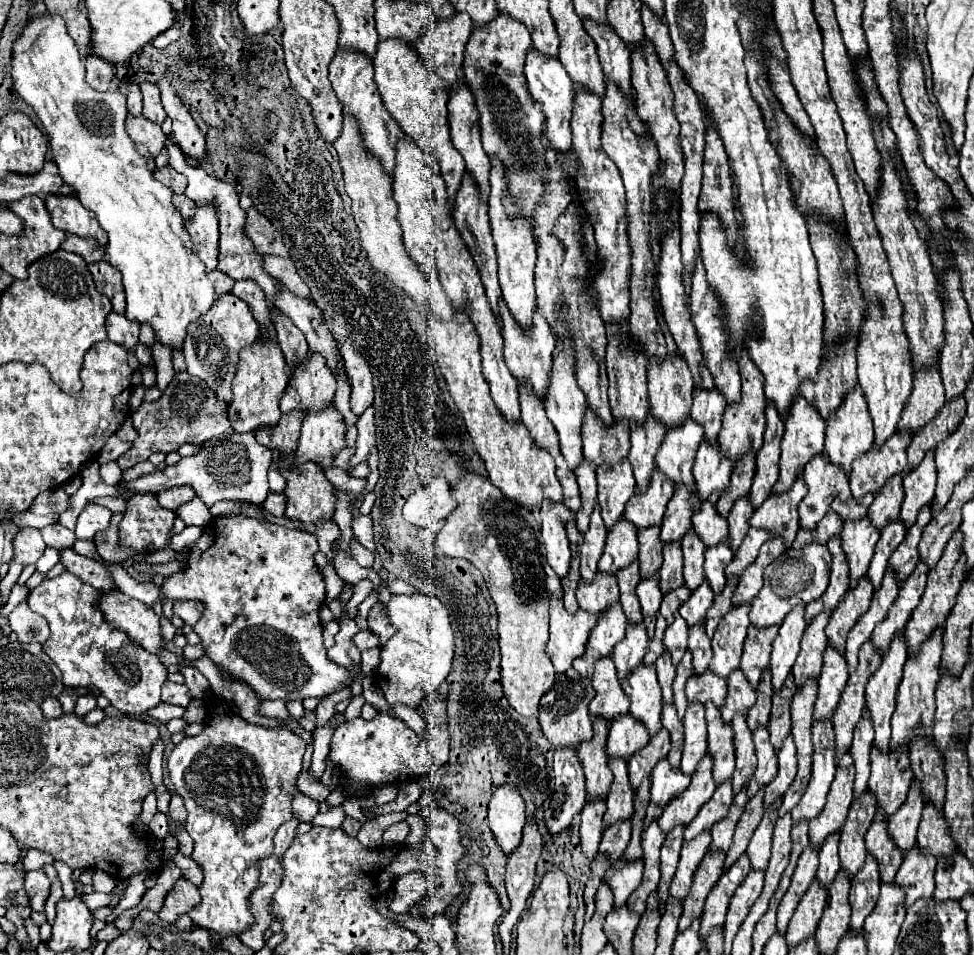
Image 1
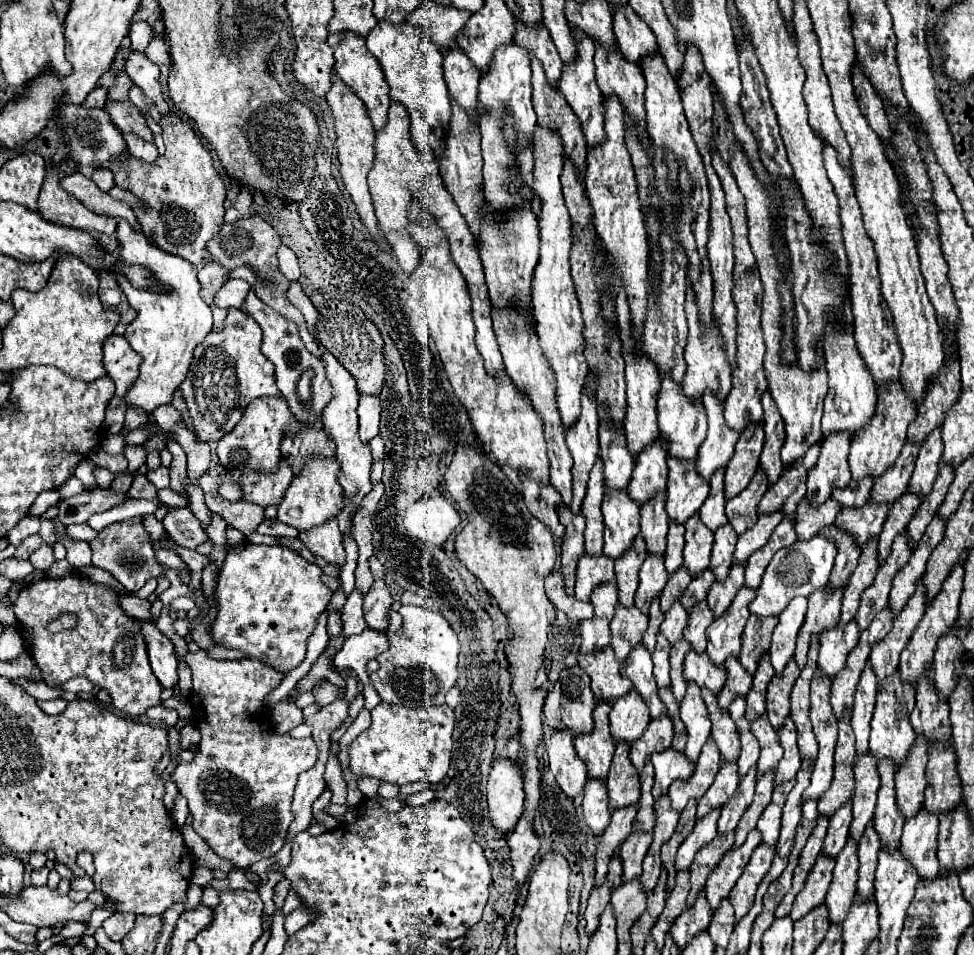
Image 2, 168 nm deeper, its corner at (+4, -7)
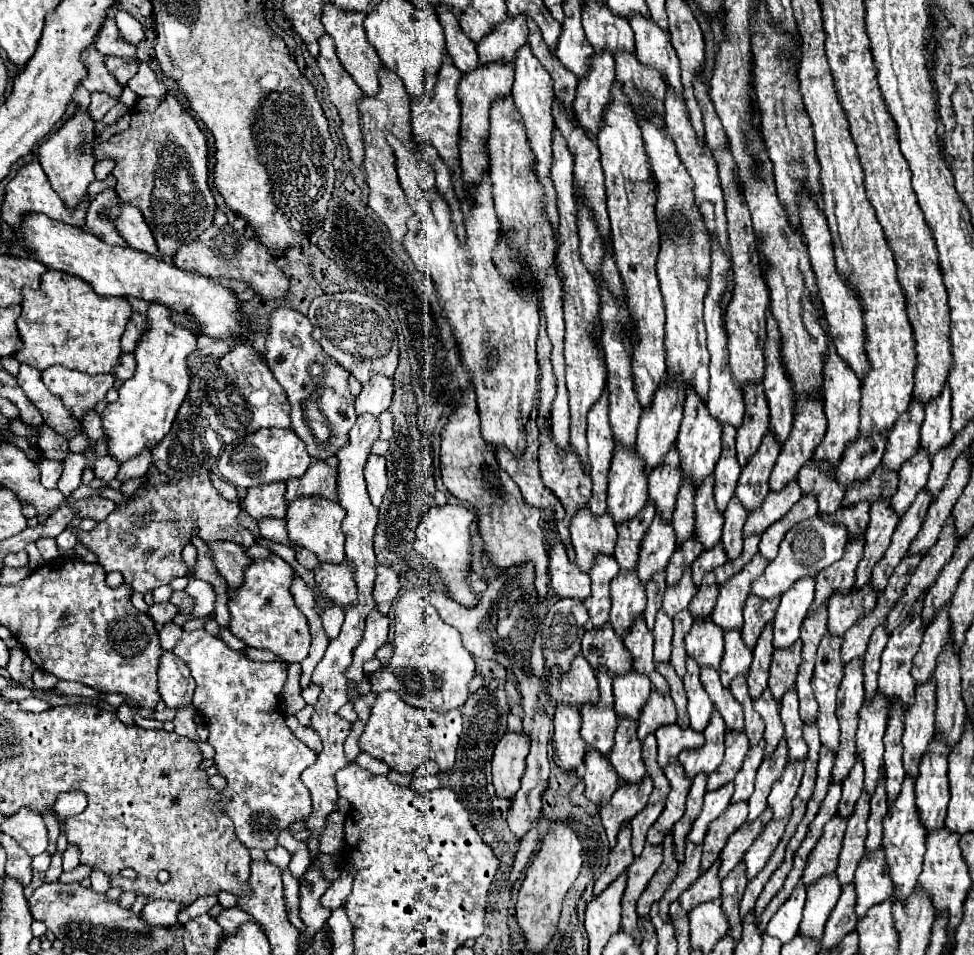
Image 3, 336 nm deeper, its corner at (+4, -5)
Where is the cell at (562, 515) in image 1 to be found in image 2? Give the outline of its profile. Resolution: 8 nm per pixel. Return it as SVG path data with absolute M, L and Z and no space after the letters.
M519 476L519 478L523 482L523 498L525 498L525 504L527 504L529 512L535 518L539 518L551 530L555 542L561 544L565 528L557 520L557 510L561 506L559 492L553 490L553 486L539 486L529 476Z

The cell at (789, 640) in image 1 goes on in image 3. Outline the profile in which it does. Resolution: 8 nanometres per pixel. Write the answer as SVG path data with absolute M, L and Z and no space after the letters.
M803 578L803 582L795 582L787 594L781 596L781 604L775 612L775 648L787 648L793 646L799 640L801 624L807 616L807 610L811 608L815 594L815 578Z

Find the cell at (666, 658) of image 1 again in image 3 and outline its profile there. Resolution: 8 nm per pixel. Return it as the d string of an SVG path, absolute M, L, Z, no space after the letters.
M663 610L657 612L653 636L655 636L655 662L669 662L671 638L673 638L673 620Z

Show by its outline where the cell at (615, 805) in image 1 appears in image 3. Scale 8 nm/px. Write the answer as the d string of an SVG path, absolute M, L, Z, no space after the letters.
M619 718L609 760L625 782L641 782L645 776L641 742L637 740L637 722L631 722L631 718Z

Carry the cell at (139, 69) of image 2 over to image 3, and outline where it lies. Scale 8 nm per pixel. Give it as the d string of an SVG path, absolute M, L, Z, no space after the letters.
M107 10L107 18L103 20L103 26L99 30L99 34L95 36L95 48L103 54L103 56L121 56L121 58L135 58L137 50L133 44L125 42L119 36L119 30L115 26L115 10Z

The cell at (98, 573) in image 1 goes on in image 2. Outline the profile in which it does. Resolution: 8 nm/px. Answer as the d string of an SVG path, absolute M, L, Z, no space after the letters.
M121 594L119 606L127 612L127 616L133 616L137 620L151 620L151 602L147 598L139 598L137 594Z

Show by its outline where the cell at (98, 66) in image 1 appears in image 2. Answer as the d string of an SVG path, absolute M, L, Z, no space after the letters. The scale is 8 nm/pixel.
M95 88L87 98L85 98L85 106L87 108L103 108L105 106L105 100L107 100L107 88Z

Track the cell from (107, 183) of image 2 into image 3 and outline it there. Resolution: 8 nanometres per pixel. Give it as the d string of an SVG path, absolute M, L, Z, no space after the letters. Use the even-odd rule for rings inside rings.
M77 106L75 114L55 132L51 134L41 146L39 146L39 162L53 186L53 190L63 198L67 206L77 206L83 196L87 194L87 186L99 178L107 178L115 166L115 160L101 160L95 164L95 150L97 138L95 138L95 120L91 118L89 110L83 106ZM95 166L95 176L93 176Z

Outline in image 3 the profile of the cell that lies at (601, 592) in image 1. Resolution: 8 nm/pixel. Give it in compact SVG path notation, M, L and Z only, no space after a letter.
M579 508L569 524L571 544L577 554L577 564L583 572L589 572L597 554L613 554L613 546L617 540L615 522L611 522L611 514L601 514L601 518L593 518L591 510Z

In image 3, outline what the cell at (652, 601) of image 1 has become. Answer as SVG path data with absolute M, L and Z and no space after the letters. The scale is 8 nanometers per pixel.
M655 514L643 542L641 542L641 552L639 552L639 562L637 562L637 572L639 580L647 584L651 576L659 570L665 570L671 554L677 548L675 542L675 530L671 522L663 522L659 514Z

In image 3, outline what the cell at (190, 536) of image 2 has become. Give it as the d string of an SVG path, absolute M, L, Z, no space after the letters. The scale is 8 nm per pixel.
M209 542L207 546L211 548L217 570L227 580L227 596L231 598L231 590L243 582L243 566L251 566L251 558L239 544L233 542Z

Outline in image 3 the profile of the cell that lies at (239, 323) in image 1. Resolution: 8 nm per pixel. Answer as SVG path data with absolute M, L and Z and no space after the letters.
M249 340L237 342L231 352L219 360L207 360L195 380L191 380L189 394L193 402L201 404L203 418L209 420L211 428L225 444L263 428L291 428L291 406L287 394Z

